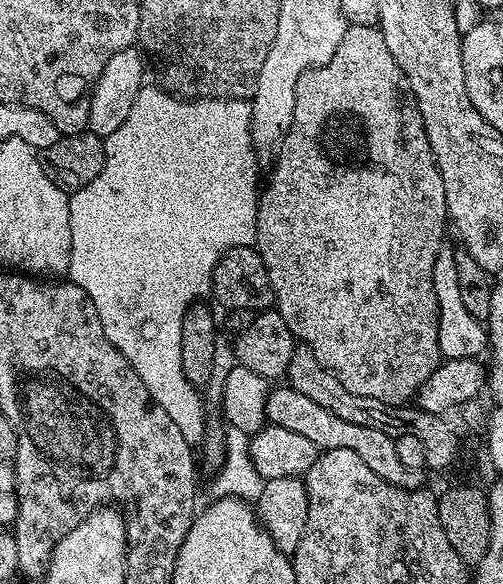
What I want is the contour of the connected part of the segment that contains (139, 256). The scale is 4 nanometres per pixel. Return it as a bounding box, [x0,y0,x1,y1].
[68,86,260,446]

